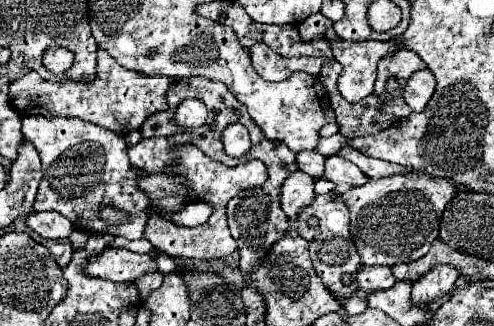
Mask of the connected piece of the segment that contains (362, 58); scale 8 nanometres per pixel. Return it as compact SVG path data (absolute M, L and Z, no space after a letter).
M330 42L336 60L342 64L342 76L338 80L340 94L348 102L356 102L358 96L372 94L376 80L376 64L382 58L382 46L390 46L390 42Z

